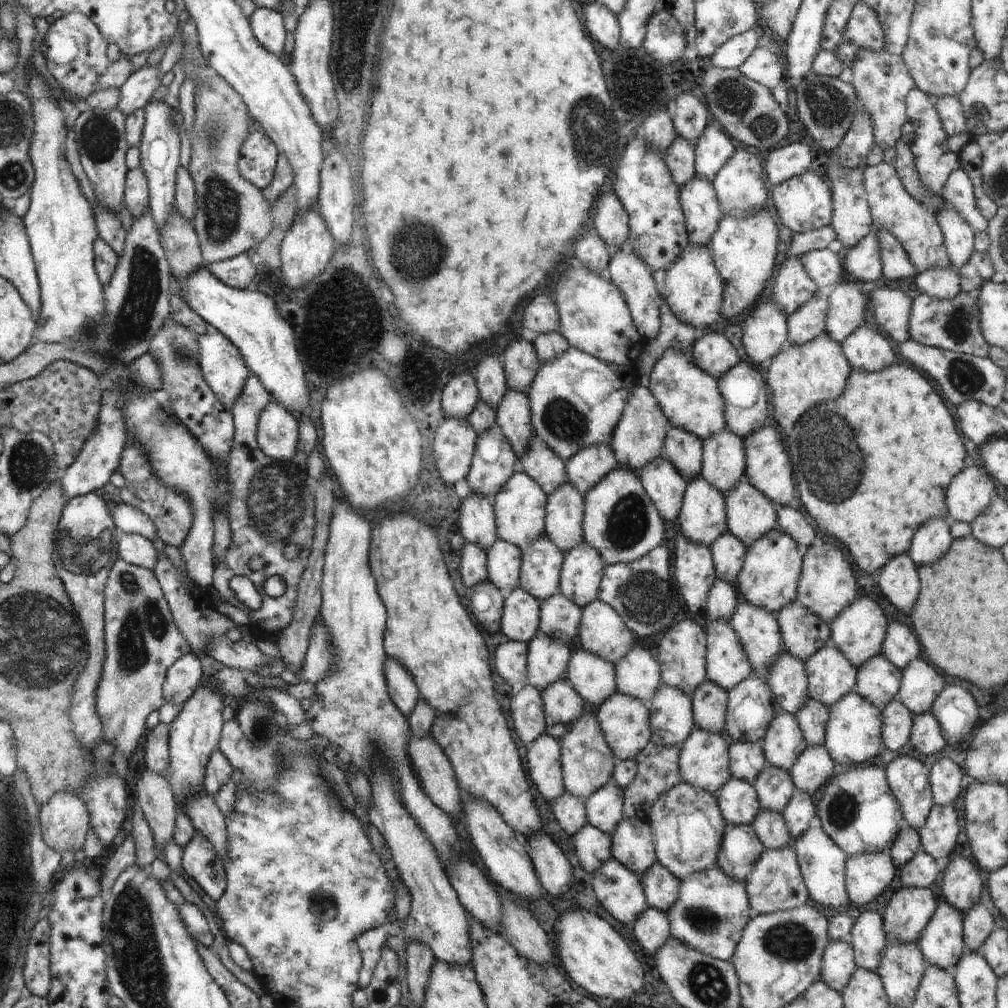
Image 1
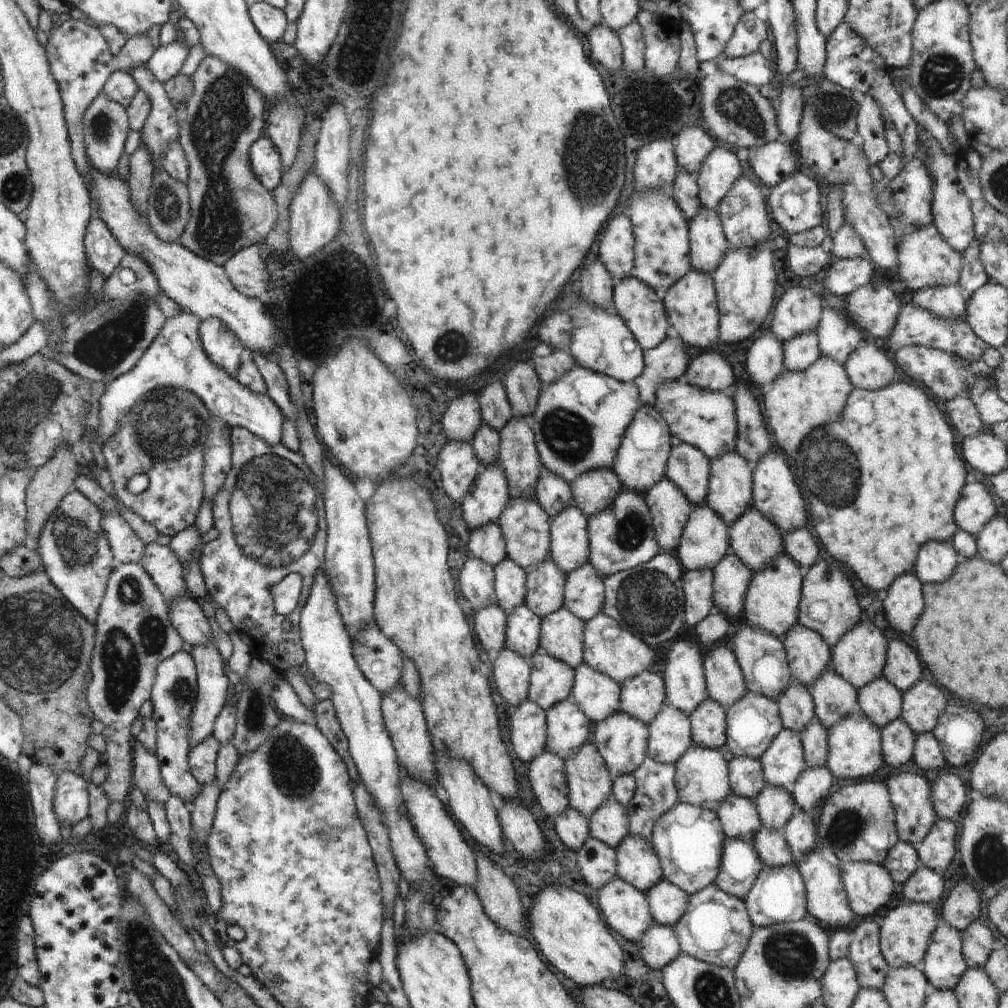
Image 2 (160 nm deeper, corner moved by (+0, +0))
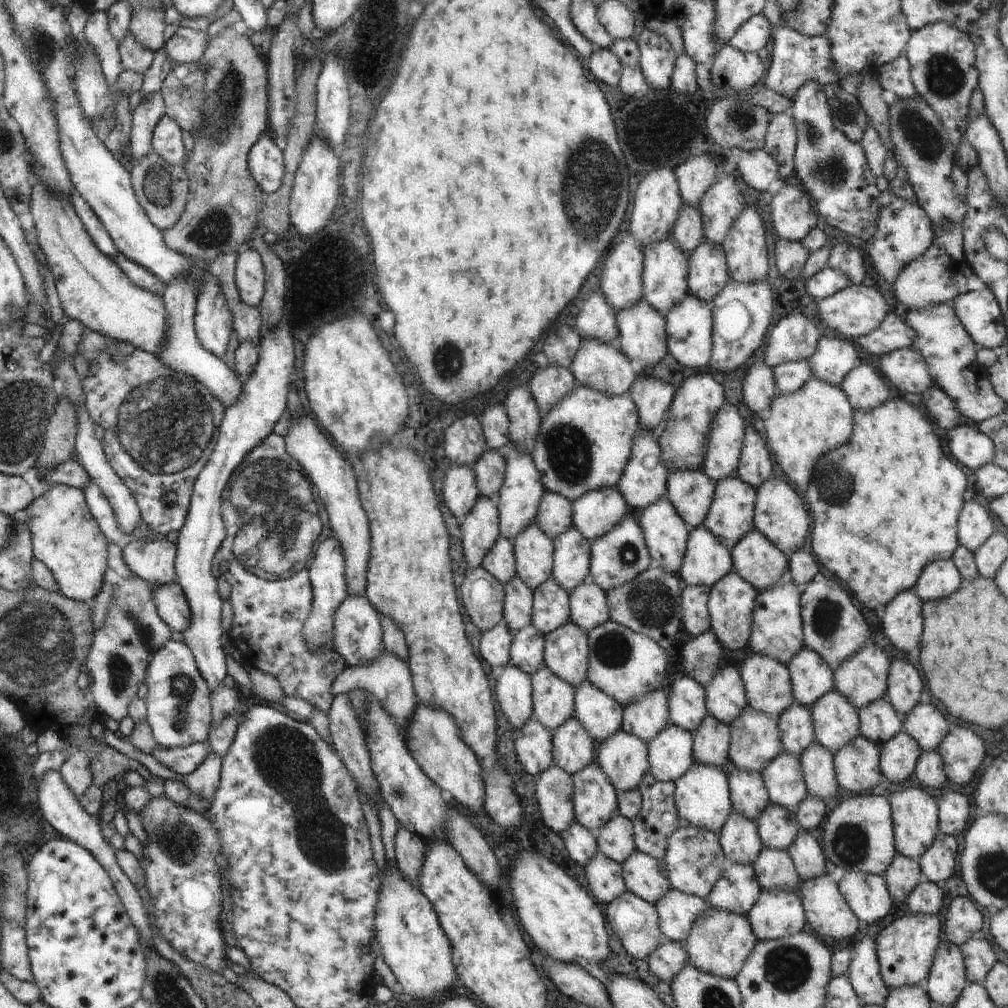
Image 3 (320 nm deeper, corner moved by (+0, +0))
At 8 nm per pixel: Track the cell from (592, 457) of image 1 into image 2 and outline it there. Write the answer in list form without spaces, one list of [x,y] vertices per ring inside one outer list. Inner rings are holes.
[[[594,469],[580,474],[570,484],[572,502],[585,516],[592,517],[608,507],[622,484],[609,469]]]

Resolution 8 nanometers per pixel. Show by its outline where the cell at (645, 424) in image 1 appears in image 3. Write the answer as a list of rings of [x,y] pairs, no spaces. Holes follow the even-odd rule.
[[[639,428],[639,432],[633,438],[629,460],[626,462],[620,479],[615,486],[629,507],[629,510],[636,509],[642,511],[652,502],[665,497],[666,479],[669,472],[660,459],[659,438],[651,438],[650,432]]]

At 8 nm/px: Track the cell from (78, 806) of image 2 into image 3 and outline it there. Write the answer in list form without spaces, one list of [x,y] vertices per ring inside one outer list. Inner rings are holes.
[[[72,749],[58,768],[58,773],[77,800],[83,791],[92,784],[90,762],[79,749]]]

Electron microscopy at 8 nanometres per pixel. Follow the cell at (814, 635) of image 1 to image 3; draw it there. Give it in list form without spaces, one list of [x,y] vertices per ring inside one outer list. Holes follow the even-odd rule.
[[[802,646],[787,663],[794,703],[809,707],[824,694],[833,690],[832,670],[812,650]]]

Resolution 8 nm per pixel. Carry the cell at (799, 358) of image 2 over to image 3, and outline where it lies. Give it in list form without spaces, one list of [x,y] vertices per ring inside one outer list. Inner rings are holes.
[[[806,360],[783,363],[772,368],[776,388],[775,397],[784,397],[799,390],[810,379],[810,370]]]

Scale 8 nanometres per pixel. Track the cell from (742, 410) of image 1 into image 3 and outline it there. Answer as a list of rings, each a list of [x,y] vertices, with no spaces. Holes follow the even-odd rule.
[[[744,426],[742,445],[736,468],[736,477],[754,490],[773,474],[773,464],[766,445],[750,427]]]

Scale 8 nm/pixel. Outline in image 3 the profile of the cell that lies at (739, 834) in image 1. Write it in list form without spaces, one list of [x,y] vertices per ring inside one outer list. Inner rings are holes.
[[[729,863],[705,899],[714,909],[746,916],[759,893],[760,886],[752,866]]]

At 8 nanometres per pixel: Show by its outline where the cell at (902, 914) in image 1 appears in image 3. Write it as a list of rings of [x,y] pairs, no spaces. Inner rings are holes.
[[[913,914],[889,923],[874,940],[876,957],[883,984],[888,989],[919,986],[928,975],[935,949],[940,943],[941,924],[936,915]]]

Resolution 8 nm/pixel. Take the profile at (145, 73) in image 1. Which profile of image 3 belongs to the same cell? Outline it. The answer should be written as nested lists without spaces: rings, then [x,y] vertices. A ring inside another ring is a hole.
[[[179,26],[163,46],[173,66],[177,63],[192,63],[201,59],[207,43],[206,31]]]

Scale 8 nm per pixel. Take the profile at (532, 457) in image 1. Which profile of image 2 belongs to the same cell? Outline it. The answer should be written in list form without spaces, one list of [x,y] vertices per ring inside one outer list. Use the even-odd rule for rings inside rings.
[[[540,464],[540,477],[536,480],[533,498],[551,520],[565,507],[571,506],[570,484],[557,475],[551,474]]]

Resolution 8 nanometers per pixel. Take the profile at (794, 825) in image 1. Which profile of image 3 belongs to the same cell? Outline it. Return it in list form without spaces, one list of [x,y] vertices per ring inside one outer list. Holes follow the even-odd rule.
[[[803,830],[799,832],[785,851],[801,882],[821,876],[829,868],[819,844],[808,832]]]

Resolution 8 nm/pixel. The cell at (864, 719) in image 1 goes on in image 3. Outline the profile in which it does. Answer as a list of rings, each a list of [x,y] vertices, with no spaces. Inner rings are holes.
[[[857,735],[832,755],[835,780],[838,786],[861,795],[881,781],[878,765],[879,747]]]

